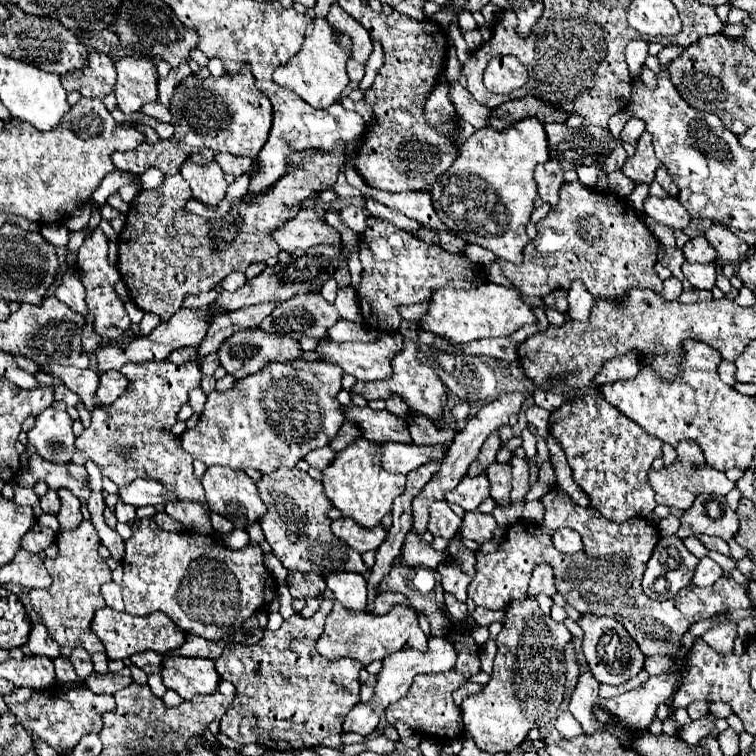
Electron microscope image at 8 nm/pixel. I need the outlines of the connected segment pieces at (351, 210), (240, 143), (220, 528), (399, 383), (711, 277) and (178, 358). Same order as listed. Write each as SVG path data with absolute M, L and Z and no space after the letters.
M346 205L344 209L340 209L338 215L340 215L342 223L344 223L348 229L356 231L356 233L362 233L362 231L364 231L366 219L370 217L370 213L368 213L364 207L356 207L356 205Z
M244 65L236 75L222 75L220 79L198 79L192 75L182 81L170 103L170 111L176 117L176 129L170 139L160 139L156 145L140 145L132 151L114 155L112 161L120 171L132 171L144 175L148 169L160 169L164 174L175 175L188 155L202 149L256 157L268 139L272 125L270 99L256 89L254 75Z
M210 513L210 519L212 519L212 527L214 527L214 531L216 531L216 533L220 533L220 535L230 533L230 531L234 529L234 527L232 527L232 523L230 523L228 519L220 517L218 513Z
M404 341L404 349L402 353L398 353L394 359L392 359L392 369L394 369L394 375L390 379L384 379L384 381L366 381L366 383L356 383L352 387L352 393L356 395L362 395L364 399L386 399L394 393L398 393L400 397L404 397L404 401L412 407L412 409L418 409L422 411L424 415L432 417L432 419L438 419L442 415L442 409L446 405L446 387L442 385L442 381L438 379L436 371L424 363L418 361L418 343L416 341Z
M684 263L682 265L682 273L692 283L692 287L708 289L708 291L716 285L716 279L718 279L718 271L716 271L714 263L706 263L706 265Z
M186 347L186 349L176 349L174 353L170 353L170 361L172 363L176 363L176 365L180 365L180 363L186 363L186 361L190 361L192 357L196 355L196 349L190 349L190 347Z

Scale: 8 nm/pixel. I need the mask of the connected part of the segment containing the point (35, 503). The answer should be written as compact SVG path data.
M8 483L12 489L14 489L14 501L16 503L20 503L20 505L30 505L32 509L34 509L34 513L36 513L36 517L42 513L42 509L40 509L40 501L38 501L38 497L36 497L36 493L32 491L32 489L28 489L28 487L20 487L18 483Z

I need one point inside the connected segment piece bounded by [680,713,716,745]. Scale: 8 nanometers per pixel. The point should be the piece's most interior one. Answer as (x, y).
(696, 730)

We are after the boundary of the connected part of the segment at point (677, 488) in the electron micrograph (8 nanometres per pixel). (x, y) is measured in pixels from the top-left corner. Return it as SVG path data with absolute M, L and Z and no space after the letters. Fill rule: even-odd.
M682 441L676 449L676 461L660 471L650 471L648 473L648 483L654 489L658 497L658 505L668 505L680 511L686 511L692 507L694 499L700 493L716 493L716 495L728 495L734 489L734 483L726 479L722 471L716 471L706 465L702 449L694 441Z

